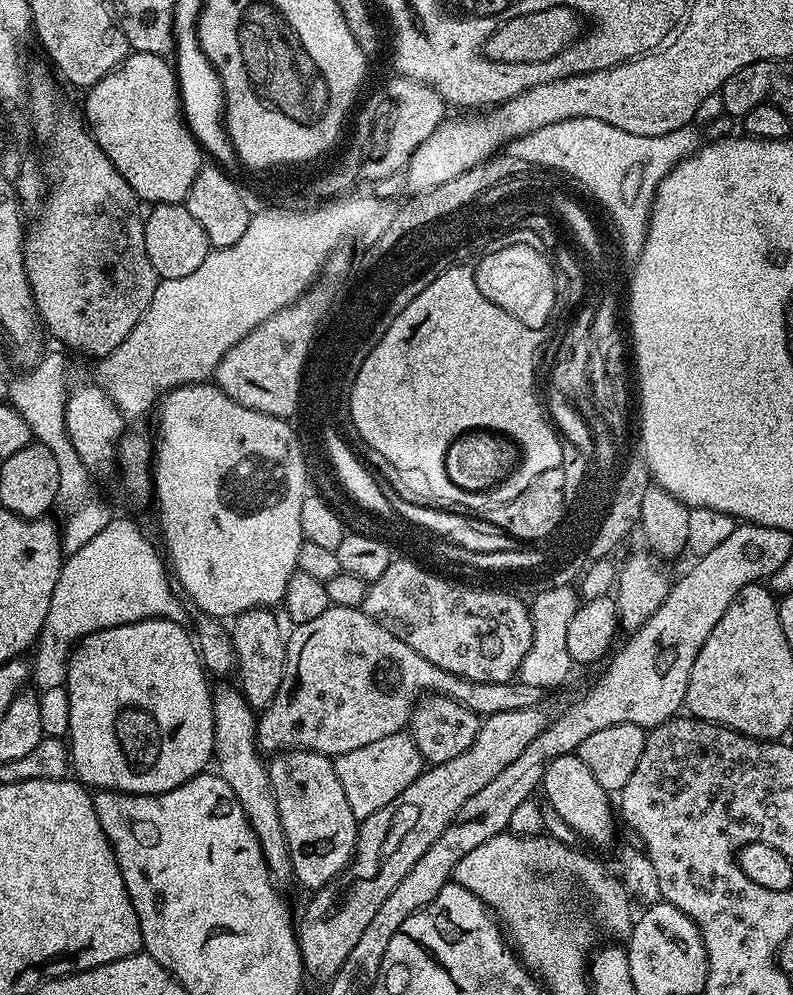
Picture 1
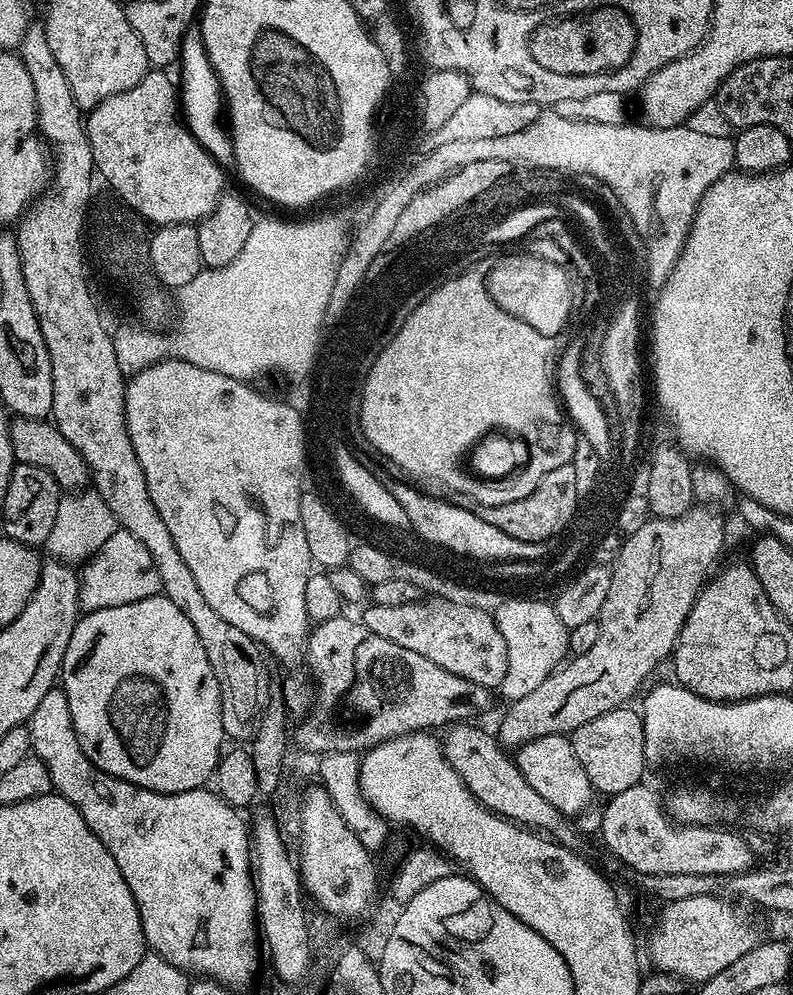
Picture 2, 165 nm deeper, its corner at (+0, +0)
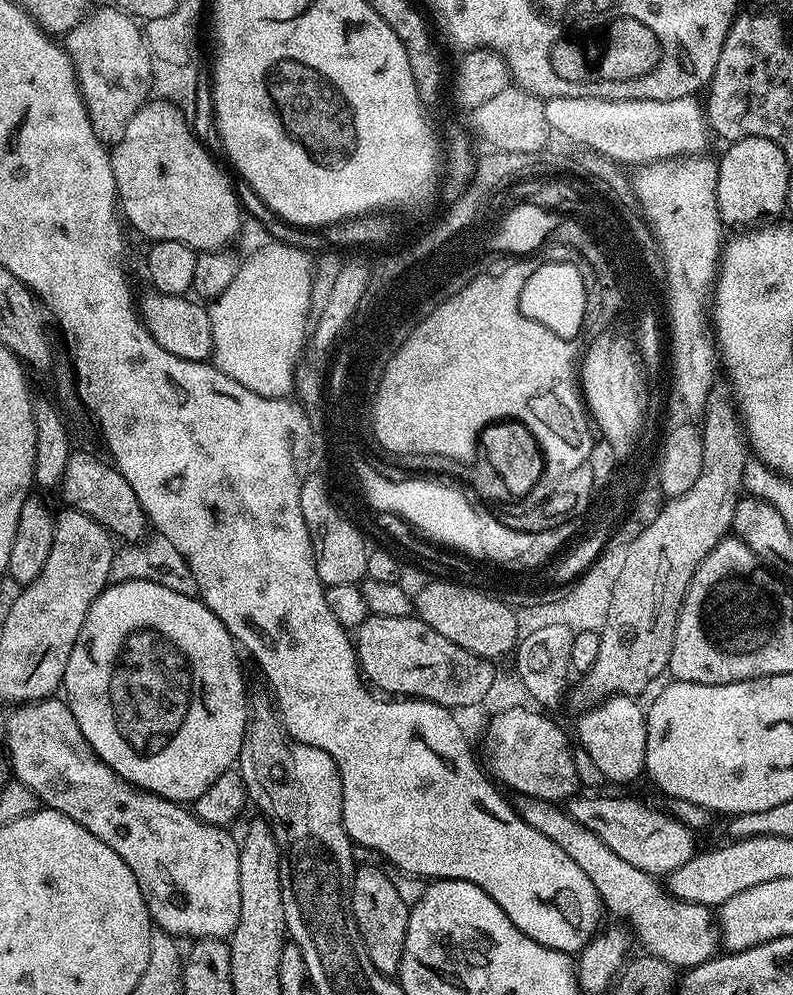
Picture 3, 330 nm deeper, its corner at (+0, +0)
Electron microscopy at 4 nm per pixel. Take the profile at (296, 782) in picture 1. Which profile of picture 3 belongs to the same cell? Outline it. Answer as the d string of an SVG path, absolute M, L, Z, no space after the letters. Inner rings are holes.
M357 867L356 878L352 881L352 913L358 922L366 954L382 973L396 974L400 971L409 911L410 906L398 896L395 879L388 880L387 874L376 868Z

